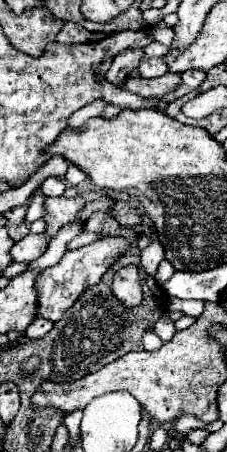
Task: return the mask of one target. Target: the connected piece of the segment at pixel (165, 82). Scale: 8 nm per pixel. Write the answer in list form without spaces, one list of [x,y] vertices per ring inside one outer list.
[[[165,73],[157,79],[145,79],[145,77],[129,77],[125,81],[125,89],[141,95],[141,97],[163,97],[171,91],[175,91],[181,85],[181,77],[175,73]]]

